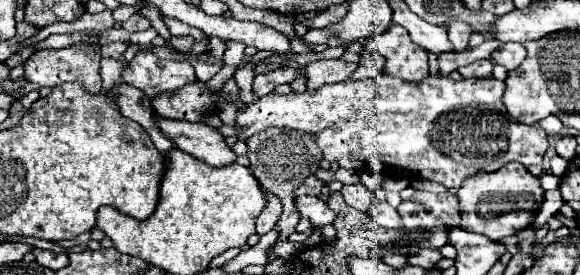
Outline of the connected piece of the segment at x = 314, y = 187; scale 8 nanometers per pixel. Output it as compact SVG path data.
M309 176L309 178L305 178L305 182L295 190L295 194L297 194L297 196L303 196L303 194L309 192L309 194L315 194L315 196L317 196L317 194L321 192L321 186L323 186L321 180L317 180L315 176Z

